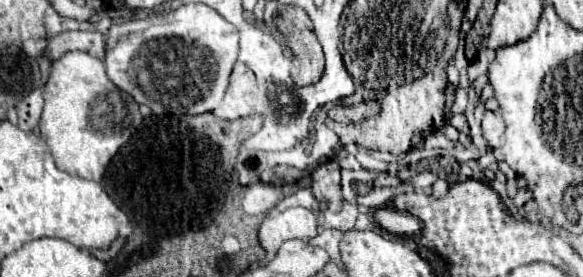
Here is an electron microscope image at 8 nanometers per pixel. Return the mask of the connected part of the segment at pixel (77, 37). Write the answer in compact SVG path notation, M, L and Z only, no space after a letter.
M65 32L59 34L57 38L47 42L47 52L51 60L61 58L65 52L71 50L83 50L87 54L93 54L95 58L105 58L105 44L107 44L107 36L99 34L99 32Z

